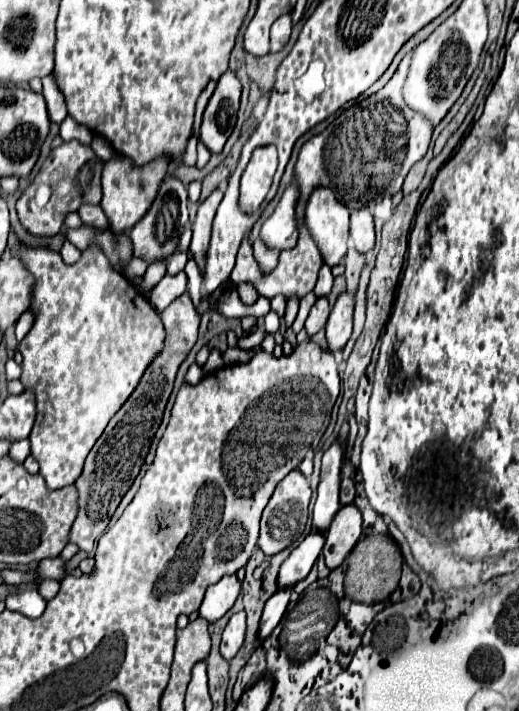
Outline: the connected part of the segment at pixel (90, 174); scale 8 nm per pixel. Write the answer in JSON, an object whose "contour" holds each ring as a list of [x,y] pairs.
{"contour":[[[78,140],[60,144],[50,152],[48,160],[44,162],[34,182],[20,196],[16,204],[20,222],[28,228],[28,232],[36,236],[54,236],[60,230],[68,212],[76,212],[82,202],[88,202],[88,204],[100,202],[102,168],[104,168],[104,162],[98,160],[98,156],[94,156],[92,146],[82,144]]]}

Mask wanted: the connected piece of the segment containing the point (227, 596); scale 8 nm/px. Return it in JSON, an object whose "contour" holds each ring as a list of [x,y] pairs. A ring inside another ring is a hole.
{"contour":[[[224,576],[220,582],[212,584],[206,590],[204,602],[198,610],[200,616],[210,624],[220,620],[232,608],[238,594],[240,594],[240,580],[236,576]]]}

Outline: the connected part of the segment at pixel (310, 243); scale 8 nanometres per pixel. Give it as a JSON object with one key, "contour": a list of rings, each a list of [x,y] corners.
{"contour":[[[300,222],[300,226],[298,226],[298,232],[300,232],[298,244],[296,244],[294,248],[290,248],[290,250],[282,250],[282,252],[280,252],[280,262],[278,262],[278,266],[276,266],[270,274],[263,274],[261,272],[255,262],[254,256],[252,256],[252,244],[250,244],[248,238],[246,238],[246,240],[242,242],[240,250],[238,250],[238,258],[236,258],[236,266],[234,266],[234,270],[232,270],[230,282],[232,282],[234,286],[240,284],[240,282],[252,282],[252,284],[256,286],[258,294],[262,294],[262,296],[266,296],[266,298],[274,298],[276,294],[282,294],[286,300],[290,300],[292,296],[304,298],[304,296],[314,288],[314,284],[316,284],[316,280],[318,280],[318,270],[322,268],[324,260],[322,260],[320,250],[316,250],[316,244],[314,244],[314,240],[310,238],[310,234],[306,232],[306,228],[304,228],[302,222]]]}

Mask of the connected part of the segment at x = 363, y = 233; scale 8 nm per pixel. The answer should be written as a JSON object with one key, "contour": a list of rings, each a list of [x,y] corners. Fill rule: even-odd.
{"contour":[[[356,208],[350,214],[350,240],[358,252],[368,252],[374,246],[374,222],[368,208]]]}

